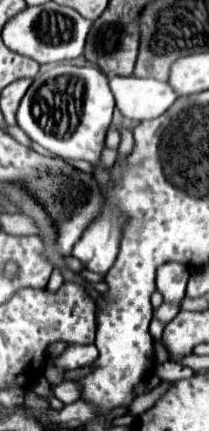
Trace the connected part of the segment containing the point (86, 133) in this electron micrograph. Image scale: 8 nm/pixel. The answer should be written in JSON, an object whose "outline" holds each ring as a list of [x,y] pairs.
{"outline":[[[70,63],[54,65],[40,73],[20,101],[16,121],[22,131],[38,145],[64,159],[86,159],[98,165],[104,137],[112,121],[114,95],[108,79],[96,67],[76,67]]]}

